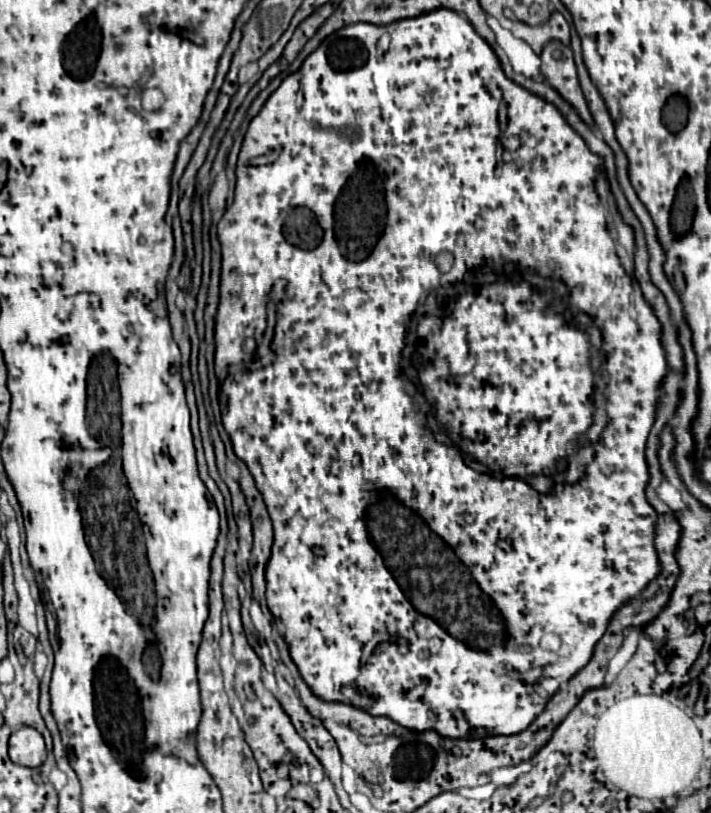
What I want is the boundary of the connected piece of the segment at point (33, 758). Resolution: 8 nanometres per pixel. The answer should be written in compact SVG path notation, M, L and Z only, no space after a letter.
M24 726L10 736L10 758L14 764L36 768L46 760L44 738L38 730Z

